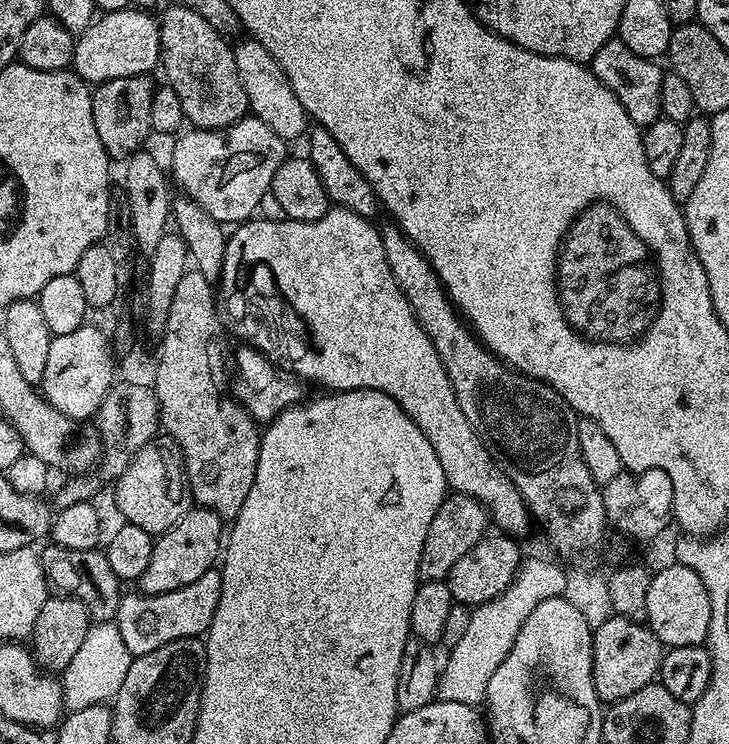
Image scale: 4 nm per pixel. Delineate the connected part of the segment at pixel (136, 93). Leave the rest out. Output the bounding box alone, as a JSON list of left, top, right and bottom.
[91,75,155,159]

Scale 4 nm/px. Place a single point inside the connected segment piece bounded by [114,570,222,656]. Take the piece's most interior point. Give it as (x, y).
(145, 622)

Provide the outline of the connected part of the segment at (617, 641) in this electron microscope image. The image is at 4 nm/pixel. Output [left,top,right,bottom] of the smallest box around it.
[592,614,665,701]

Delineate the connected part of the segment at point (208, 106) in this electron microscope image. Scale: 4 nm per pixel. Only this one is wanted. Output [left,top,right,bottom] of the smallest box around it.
[159,2,249,128]

